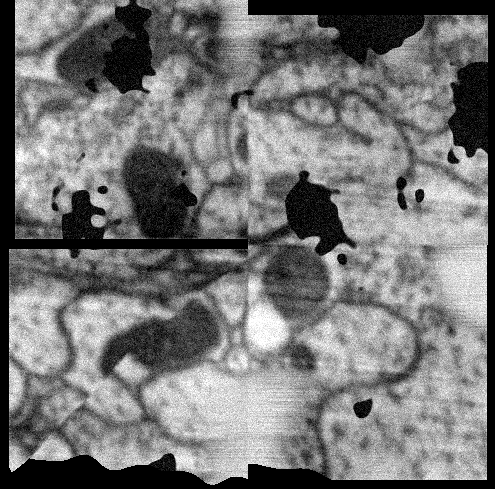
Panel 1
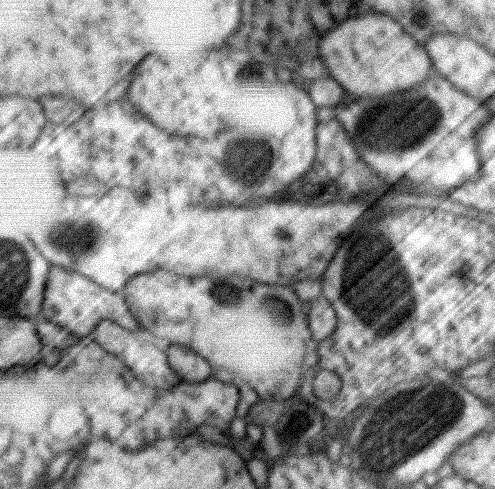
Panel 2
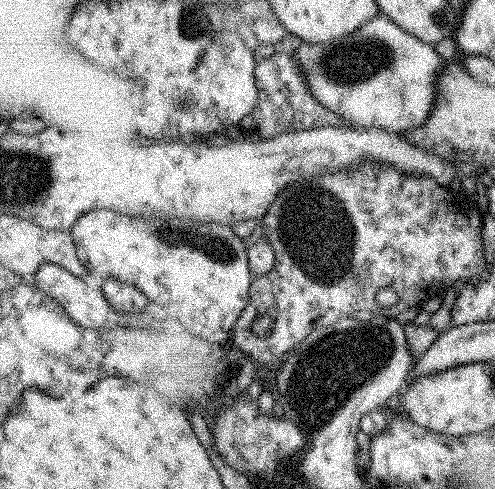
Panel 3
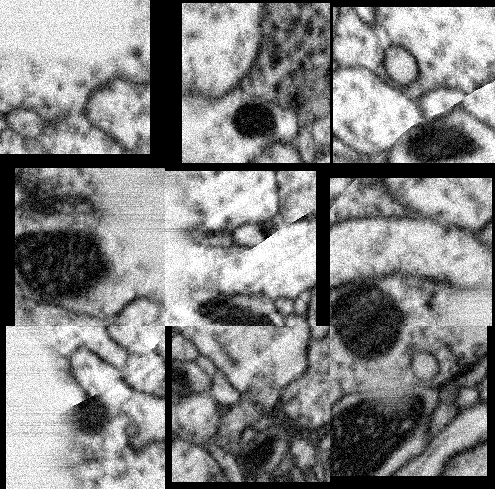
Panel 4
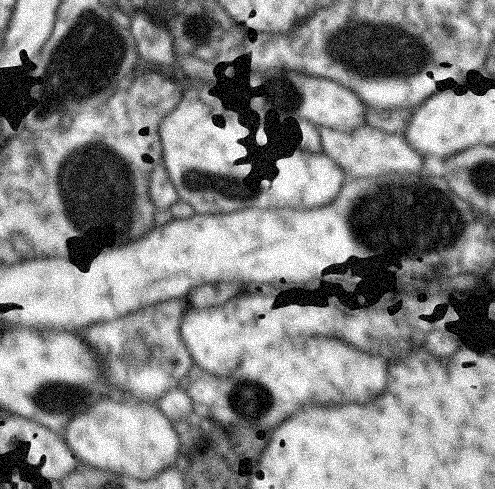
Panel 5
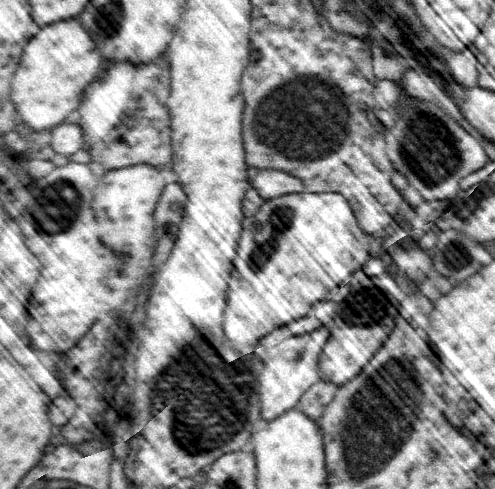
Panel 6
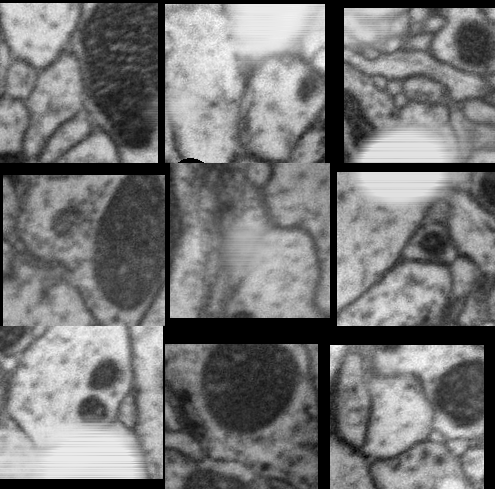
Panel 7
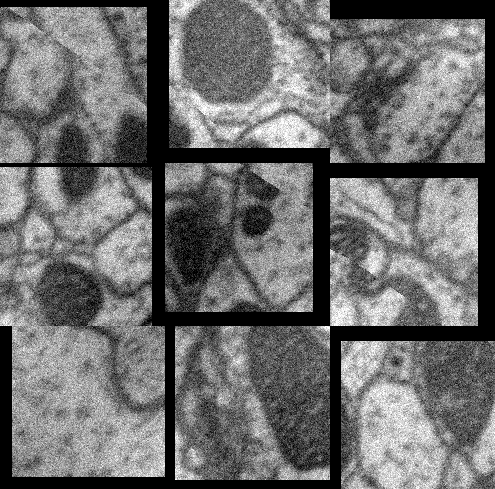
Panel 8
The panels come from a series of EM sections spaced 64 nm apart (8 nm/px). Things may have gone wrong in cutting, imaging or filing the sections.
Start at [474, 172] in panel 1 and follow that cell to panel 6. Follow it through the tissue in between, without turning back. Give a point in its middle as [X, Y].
[289, 368]

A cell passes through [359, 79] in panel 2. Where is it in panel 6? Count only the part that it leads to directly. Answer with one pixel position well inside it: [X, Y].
[58, 64]

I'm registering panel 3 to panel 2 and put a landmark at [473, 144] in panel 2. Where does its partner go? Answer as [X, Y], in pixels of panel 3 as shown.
[408, 87]

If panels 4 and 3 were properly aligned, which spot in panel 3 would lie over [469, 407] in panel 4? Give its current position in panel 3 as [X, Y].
[436, 334]

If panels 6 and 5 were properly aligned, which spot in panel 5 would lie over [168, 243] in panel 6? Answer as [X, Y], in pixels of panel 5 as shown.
[244, 284]

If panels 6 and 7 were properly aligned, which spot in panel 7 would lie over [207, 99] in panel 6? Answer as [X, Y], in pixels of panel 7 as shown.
[190, 27]

